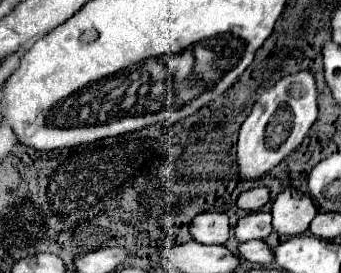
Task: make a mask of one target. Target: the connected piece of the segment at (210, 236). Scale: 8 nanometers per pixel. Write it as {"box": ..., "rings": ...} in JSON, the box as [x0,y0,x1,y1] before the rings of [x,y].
{"box":[191,211,229,245],"rings":[[[205,211],[197,215],[191,223],[191,233],[195,241],[205,245],[225,245],[229,241],[229,217],[217,211]]]}

